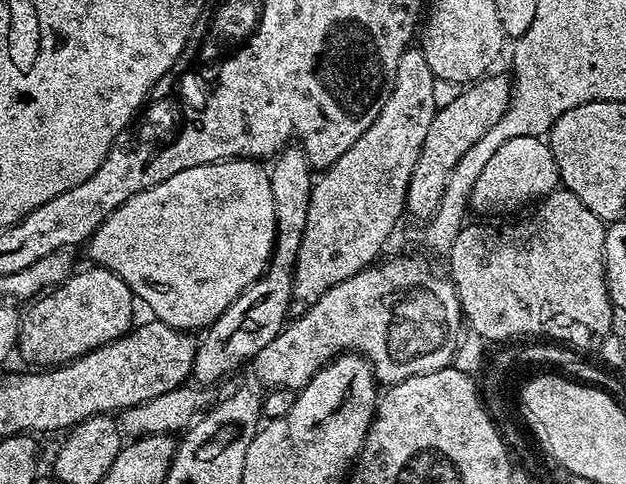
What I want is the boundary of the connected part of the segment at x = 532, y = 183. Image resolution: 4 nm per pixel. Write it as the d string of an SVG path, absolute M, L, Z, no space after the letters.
M513 137L505 141L492 154L492 157L480 172L479 179L470 193L471 209L480 212L510 212L520 204L544 198L557 189L561 183L555 157L552 156L549 143L538 137Z

